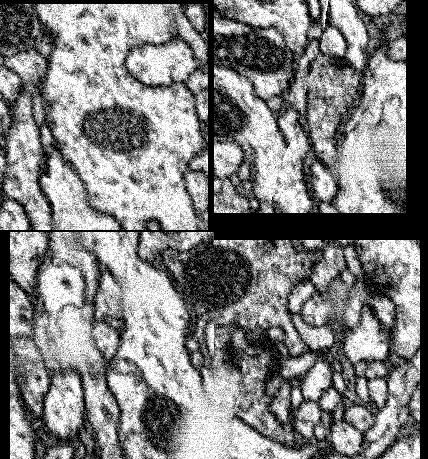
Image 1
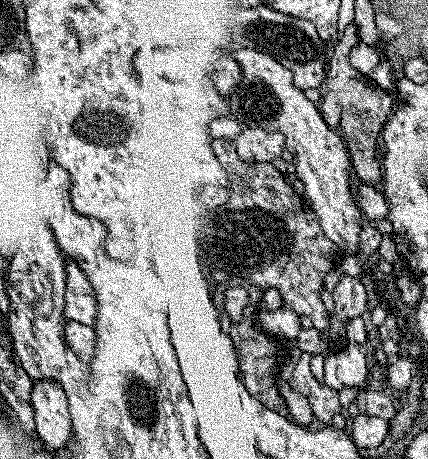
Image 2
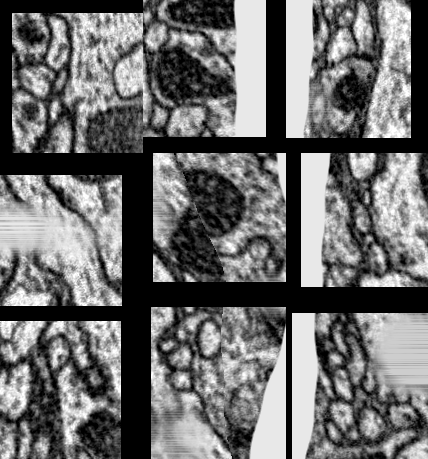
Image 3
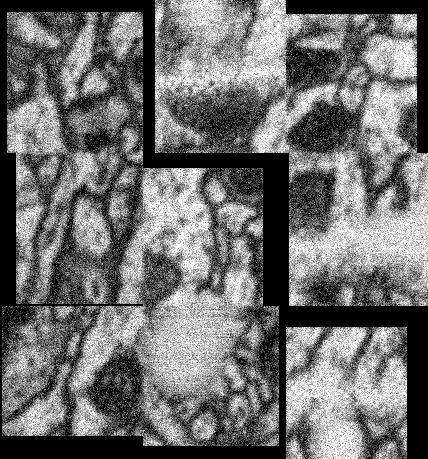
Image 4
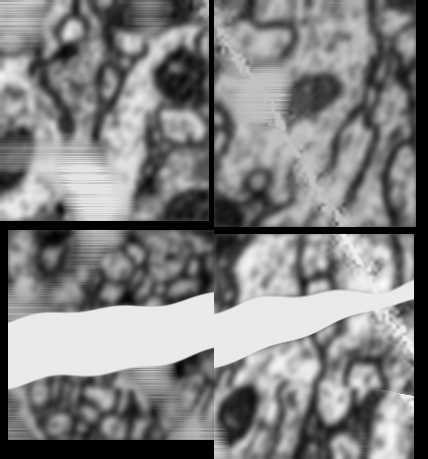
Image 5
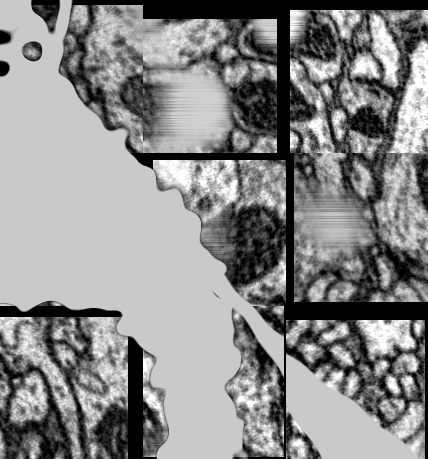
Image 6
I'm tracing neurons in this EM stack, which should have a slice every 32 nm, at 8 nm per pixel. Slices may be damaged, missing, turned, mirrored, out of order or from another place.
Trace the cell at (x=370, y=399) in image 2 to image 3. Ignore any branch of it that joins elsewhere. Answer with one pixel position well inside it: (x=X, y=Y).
(x=401, y=416)

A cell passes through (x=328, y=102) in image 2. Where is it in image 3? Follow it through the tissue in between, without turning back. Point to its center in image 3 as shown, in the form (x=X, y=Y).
(x=319, y=102)

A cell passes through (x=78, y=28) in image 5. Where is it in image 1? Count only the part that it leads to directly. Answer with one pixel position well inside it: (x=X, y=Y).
(x=331, y=41)

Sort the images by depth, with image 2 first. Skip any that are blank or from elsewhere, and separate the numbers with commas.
2, 5, 1, 4, 6, 3

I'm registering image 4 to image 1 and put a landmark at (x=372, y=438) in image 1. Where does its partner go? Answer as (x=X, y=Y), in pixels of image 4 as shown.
(x=176, y=429)

